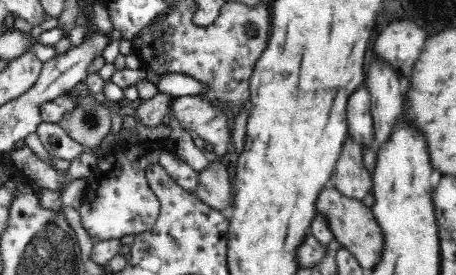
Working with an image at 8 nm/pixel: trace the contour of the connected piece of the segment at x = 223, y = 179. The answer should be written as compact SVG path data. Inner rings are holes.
M209 162L207 168L198 171L195 193L205 204L217 211L232 207L233 188L229 172L222 162Z

